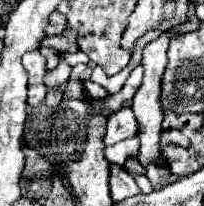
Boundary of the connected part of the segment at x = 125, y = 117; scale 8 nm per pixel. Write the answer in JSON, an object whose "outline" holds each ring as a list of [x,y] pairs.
{"outline":[[[123,107],[121,111],[113,113],[109,119],[107,119],[107,133],[103,137],[103,143],[105,145],[115,145],[123,139],[129,139],[129,137],[135,137],[137,135],[137,121],[135,121],[135,115],[129,107]]]}

